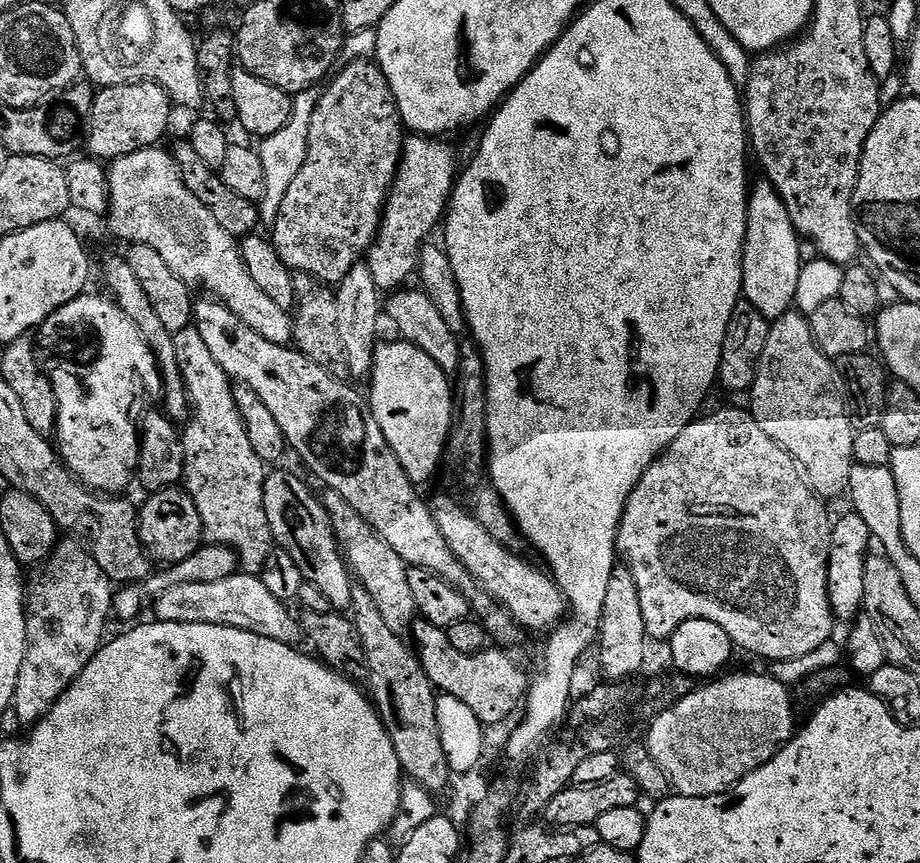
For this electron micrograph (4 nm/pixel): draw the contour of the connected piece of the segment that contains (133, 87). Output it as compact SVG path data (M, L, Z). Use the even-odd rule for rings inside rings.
M143 80L140 84L123 84L100 88L92 107L90 127L86 132L86 152L101 162L111 162L143 148L154 148L168 132L174 105L162 86Z

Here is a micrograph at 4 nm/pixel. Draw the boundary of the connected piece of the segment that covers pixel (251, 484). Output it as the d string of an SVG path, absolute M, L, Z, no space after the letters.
M195 326L173 333L180 374L193 408L192 421L183 429L186 450L183 485L194 498L209 544L225 545L237 552L241 571L259 575L274 541L265 508L268 468L251 445L245 423L233 396L233 381L214 359Z

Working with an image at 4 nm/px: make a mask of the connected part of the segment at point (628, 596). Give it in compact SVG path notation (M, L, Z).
M618 566L613 570L610 586L606 589L606 606L600 619L598 645L600 668L608 675L605 677L612 682L624 682L627 676L634 675L644 664L648 639L646 622L642 618L642 602L638 600L638 586L634 584L632 571L626 566Z

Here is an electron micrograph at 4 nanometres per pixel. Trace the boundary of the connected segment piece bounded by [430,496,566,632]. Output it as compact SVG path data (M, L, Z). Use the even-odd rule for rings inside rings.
M448 496L431 497L432 516L438 522L438 530L446 538L450 550L466 566L468 573L492 595L499 607L505 608L521 629L540 632L543 628L552 628L566 616L566 601L559 584L547 571L539 572L532 564L527 564L511 548L499 544L472 515L467 507L459 508Z

